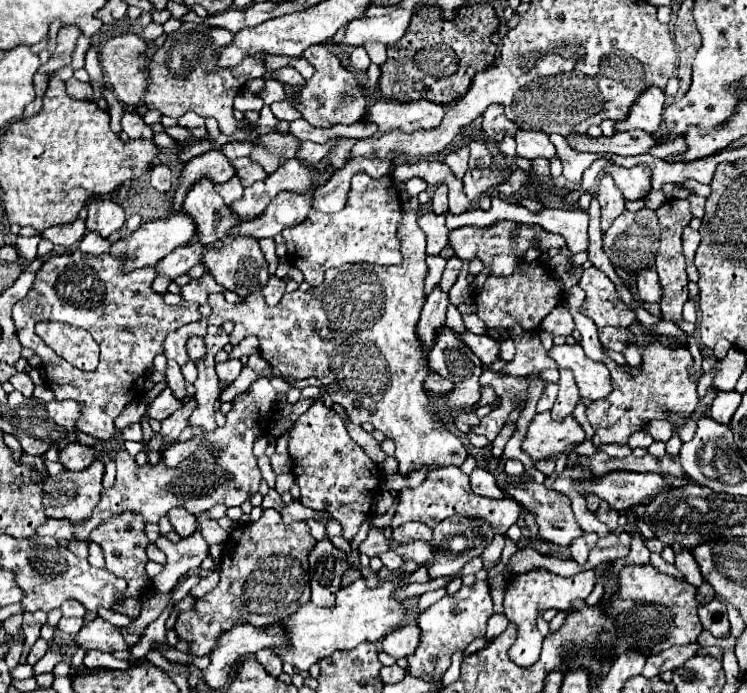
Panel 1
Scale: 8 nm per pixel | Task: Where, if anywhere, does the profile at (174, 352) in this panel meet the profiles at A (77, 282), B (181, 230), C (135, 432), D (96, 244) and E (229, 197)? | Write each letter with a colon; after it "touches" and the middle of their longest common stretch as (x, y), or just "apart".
A: touches (177, 329)
B: apart
C: apart
D: apart
E: apart

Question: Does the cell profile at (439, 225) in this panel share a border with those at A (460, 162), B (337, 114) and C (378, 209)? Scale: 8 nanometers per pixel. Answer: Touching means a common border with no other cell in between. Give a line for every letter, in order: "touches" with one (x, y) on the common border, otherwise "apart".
A: apart
B: apart
C: apart

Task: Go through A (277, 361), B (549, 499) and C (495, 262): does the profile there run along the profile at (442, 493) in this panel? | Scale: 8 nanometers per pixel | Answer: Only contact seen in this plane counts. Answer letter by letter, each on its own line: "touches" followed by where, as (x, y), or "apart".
A: touches (449, 465)
B: touches (516, 500)
C: apart

